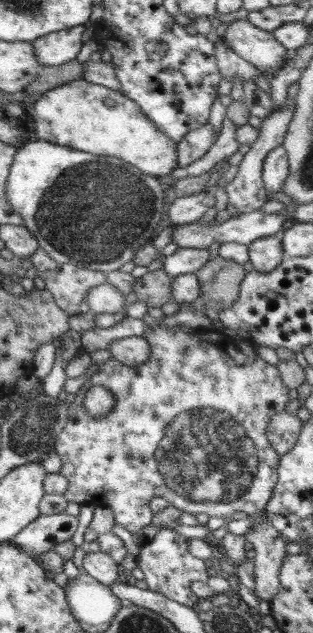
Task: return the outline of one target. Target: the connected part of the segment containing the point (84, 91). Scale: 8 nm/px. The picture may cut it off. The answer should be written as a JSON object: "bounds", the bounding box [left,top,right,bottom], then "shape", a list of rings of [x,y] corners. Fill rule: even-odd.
{"bounds":[26,77,178,177],"shape":[[[82,77],[38,94],[26,115],[33,119],[36,139],[93,155],[113,155],[157,177],[170,175],[178,167],[177,144],[146,117],[133,99]]]}

